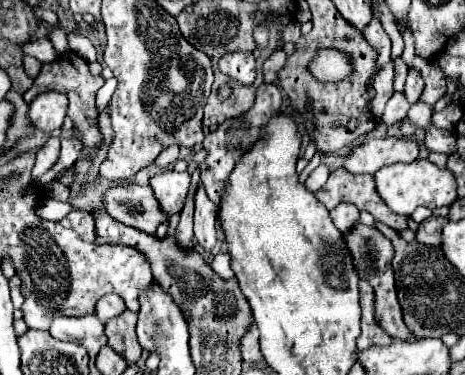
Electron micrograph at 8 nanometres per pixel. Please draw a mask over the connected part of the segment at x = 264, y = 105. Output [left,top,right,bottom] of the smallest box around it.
[200,84,282,212]

